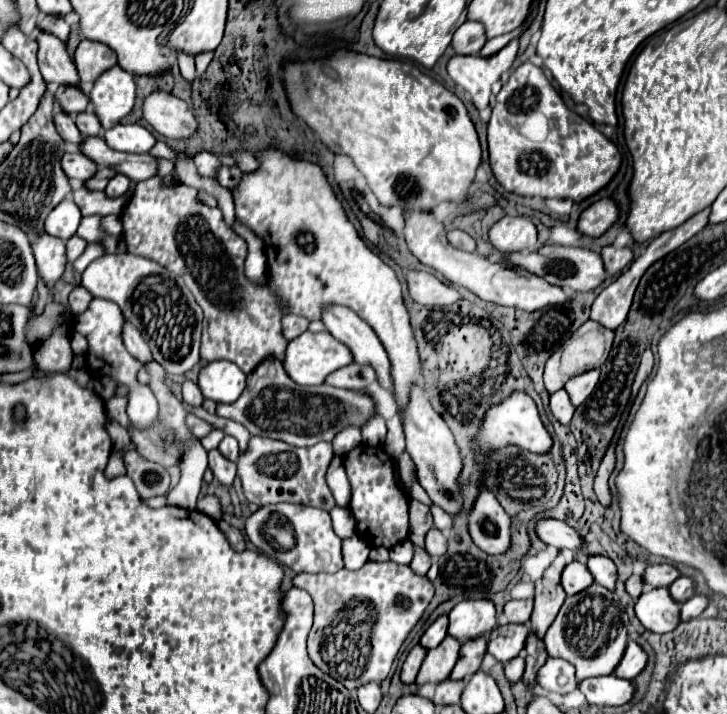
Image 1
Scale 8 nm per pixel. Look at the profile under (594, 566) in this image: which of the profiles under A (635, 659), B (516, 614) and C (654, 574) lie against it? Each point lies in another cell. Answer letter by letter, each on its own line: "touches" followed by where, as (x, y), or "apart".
A: apart
B: apart
C: apart

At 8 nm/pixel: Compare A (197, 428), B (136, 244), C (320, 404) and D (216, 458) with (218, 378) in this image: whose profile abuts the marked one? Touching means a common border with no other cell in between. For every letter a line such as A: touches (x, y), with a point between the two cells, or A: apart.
A: apart
B: touches (229, 361)
C: touches (238, 397)
D: apart

